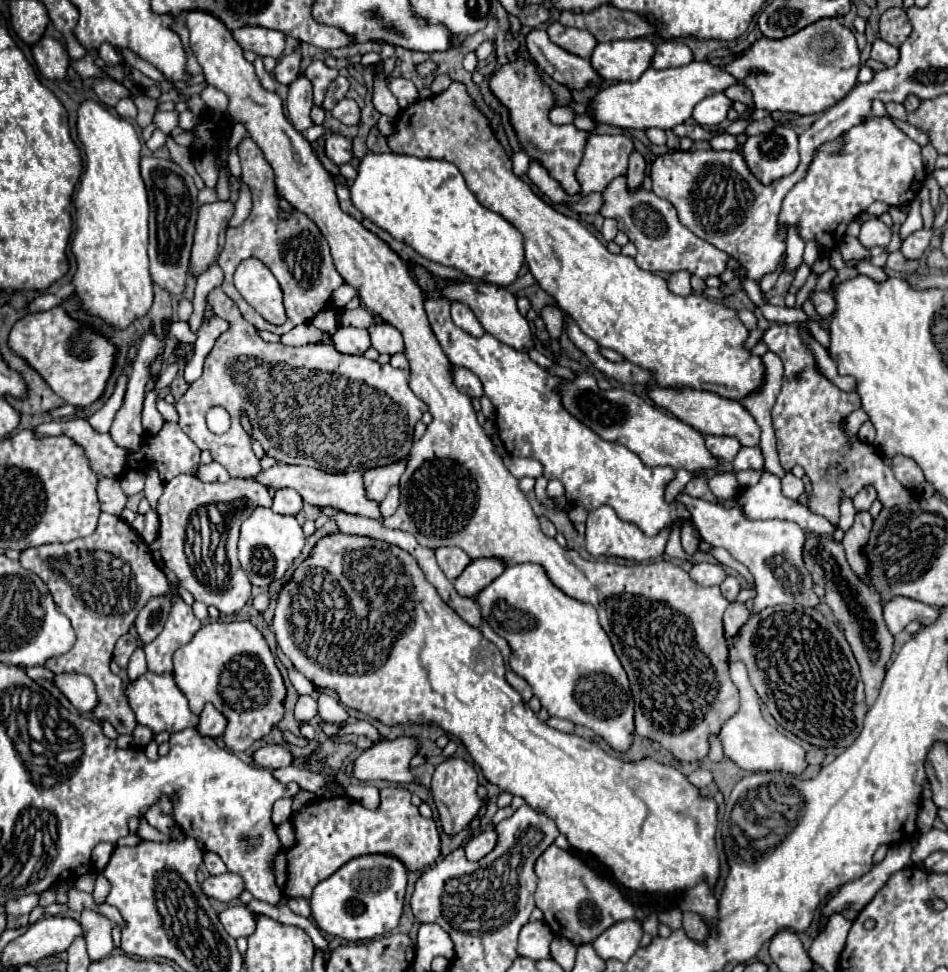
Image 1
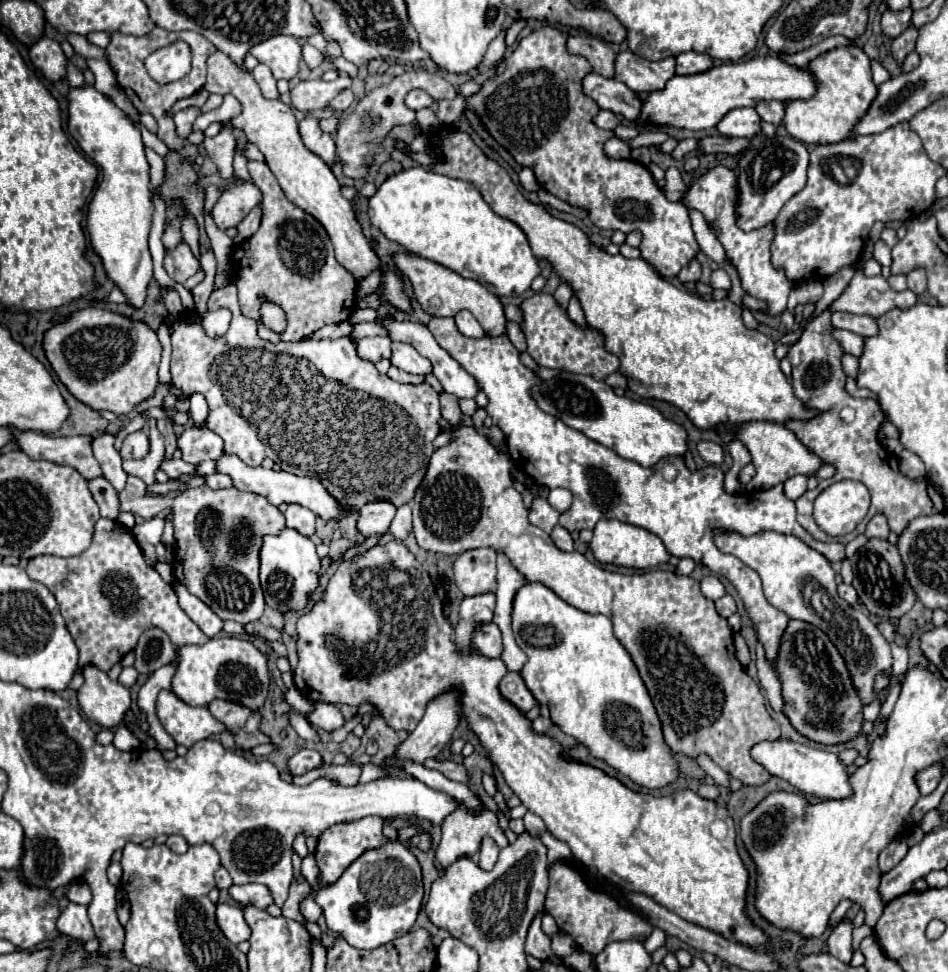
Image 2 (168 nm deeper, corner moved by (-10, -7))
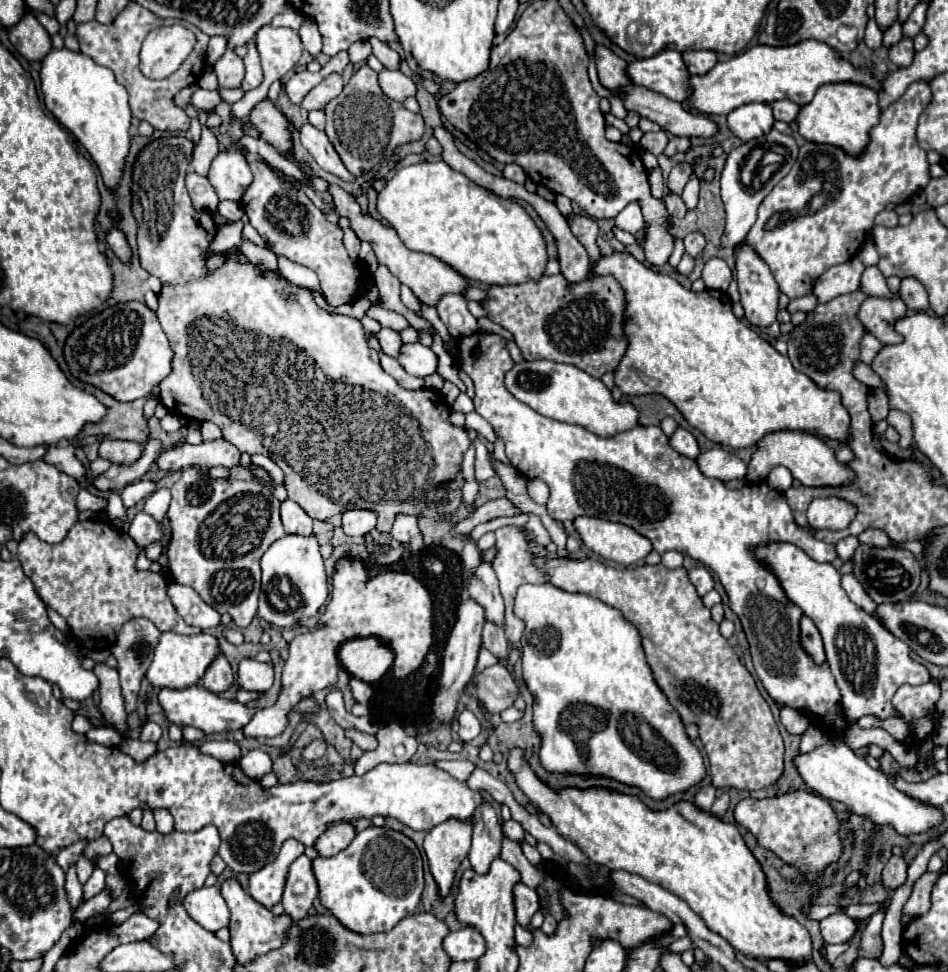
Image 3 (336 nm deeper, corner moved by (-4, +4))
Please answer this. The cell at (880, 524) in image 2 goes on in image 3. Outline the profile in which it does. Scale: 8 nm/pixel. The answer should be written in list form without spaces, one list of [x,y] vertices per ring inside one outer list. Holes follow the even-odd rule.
[[[866,529],[862,535],[858,535],[858,541],[870,547],[896,547],[896,543],[890,541],[890,537],[880,529]]]

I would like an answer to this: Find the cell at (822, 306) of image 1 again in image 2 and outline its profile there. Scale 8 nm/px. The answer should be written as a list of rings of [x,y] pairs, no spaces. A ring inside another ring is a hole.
[[[832,312],[832,326],[850,330],[860,336],[874,336],[878,332],[876,320],[872,316],[858,316],[858,314],[848,314],[848,312]]]

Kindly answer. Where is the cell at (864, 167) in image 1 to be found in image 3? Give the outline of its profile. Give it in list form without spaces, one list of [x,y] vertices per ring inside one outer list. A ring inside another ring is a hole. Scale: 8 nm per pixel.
[[[912,83],[900,99],[896,99],[882,111],[880,123],[870,133],[868,147],[858,157],[850,157],[834,145],[804,143],[800,147],[800,155],[790,173],[764,197],[758,207],[758,219],[742,241],[744,245],[752,247],[756,255],[770,267],[784,295],[788,295],[790,299],[810,295],[814,283],[826,269],[856,257],[866,241],[868,231],[872,229],[874,217],[882,209],[910,201],[912,195],[928,185],[930,163],[926,159],[926,151],[916,141],[916,125],[920,113],[930,105],[930,95],[932,91],[928,83]]]

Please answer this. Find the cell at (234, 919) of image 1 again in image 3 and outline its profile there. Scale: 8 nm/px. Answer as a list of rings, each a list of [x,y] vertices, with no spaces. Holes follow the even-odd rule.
[[[200,887],[194,889],[182,899],[182,905],[186,913],[200,923],[208,931],[218,931],[222,927],[228,927],[230,923],[230,911],[226,907],[226,901],[220,895],[220,887]]]

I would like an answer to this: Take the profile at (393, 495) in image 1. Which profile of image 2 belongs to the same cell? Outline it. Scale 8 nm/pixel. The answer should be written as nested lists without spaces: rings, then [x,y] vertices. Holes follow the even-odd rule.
[[[404,504],[398,508],[398,512],[390,524],[390,534],[404,540],[410,532],[412,532],[412,512],[410,512],[410,504]]]

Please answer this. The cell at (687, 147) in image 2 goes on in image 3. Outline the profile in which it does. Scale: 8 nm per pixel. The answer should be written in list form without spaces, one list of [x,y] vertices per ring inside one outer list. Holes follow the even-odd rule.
[[[660,129],[660,131],[654,131],[654,133],[644,133],[642,139],[640,139],[640,145],[642,145],[648,153],[652,153],[652,155],[656,155],[656,157],[664,151],[666,143],[668,143],[668,137],[666,137],[666,133],[664,133],[662,129]]]

